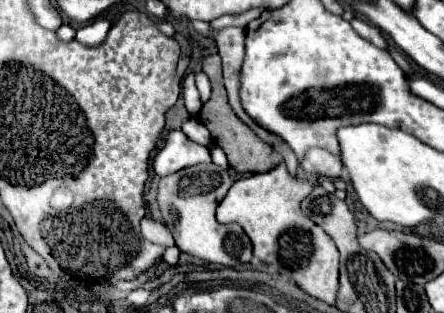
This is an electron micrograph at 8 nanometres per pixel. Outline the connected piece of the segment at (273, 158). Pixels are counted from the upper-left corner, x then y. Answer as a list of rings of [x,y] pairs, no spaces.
[[[207,55],[203,59],[203,71],[211,79],[213,93],[211,93],[211,99],[203,105],[199,119],[211,131],[213,141],[225,149],[229,165],[241,173],[265,173],[265,171],[271,171],[273,167],[277,167],[281,163],[281,155],[277,151],[273,151],[273,147],[269,147],[265,141],[257,139],[257,135],[245,123],[241,123],[241,119],[237,119],[233,109],[229,107],[225,87],[223,87],[223,75],[221,75],[221,57],[219,55]]]

